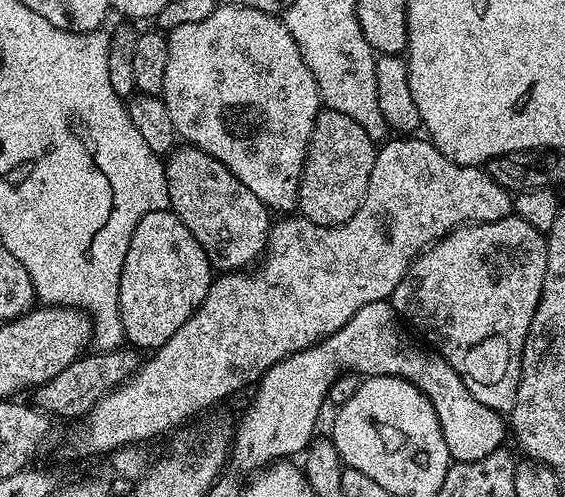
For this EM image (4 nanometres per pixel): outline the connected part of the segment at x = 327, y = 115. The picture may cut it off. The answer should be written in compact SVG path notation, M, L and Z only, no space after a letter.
M320 110L299 178L298 214L322 227L336 227L349 221L349 217L361 209L361 201L365 201L376 150L376 140L371 139L369 133L365 133L365 129L353 121L353 117Z

